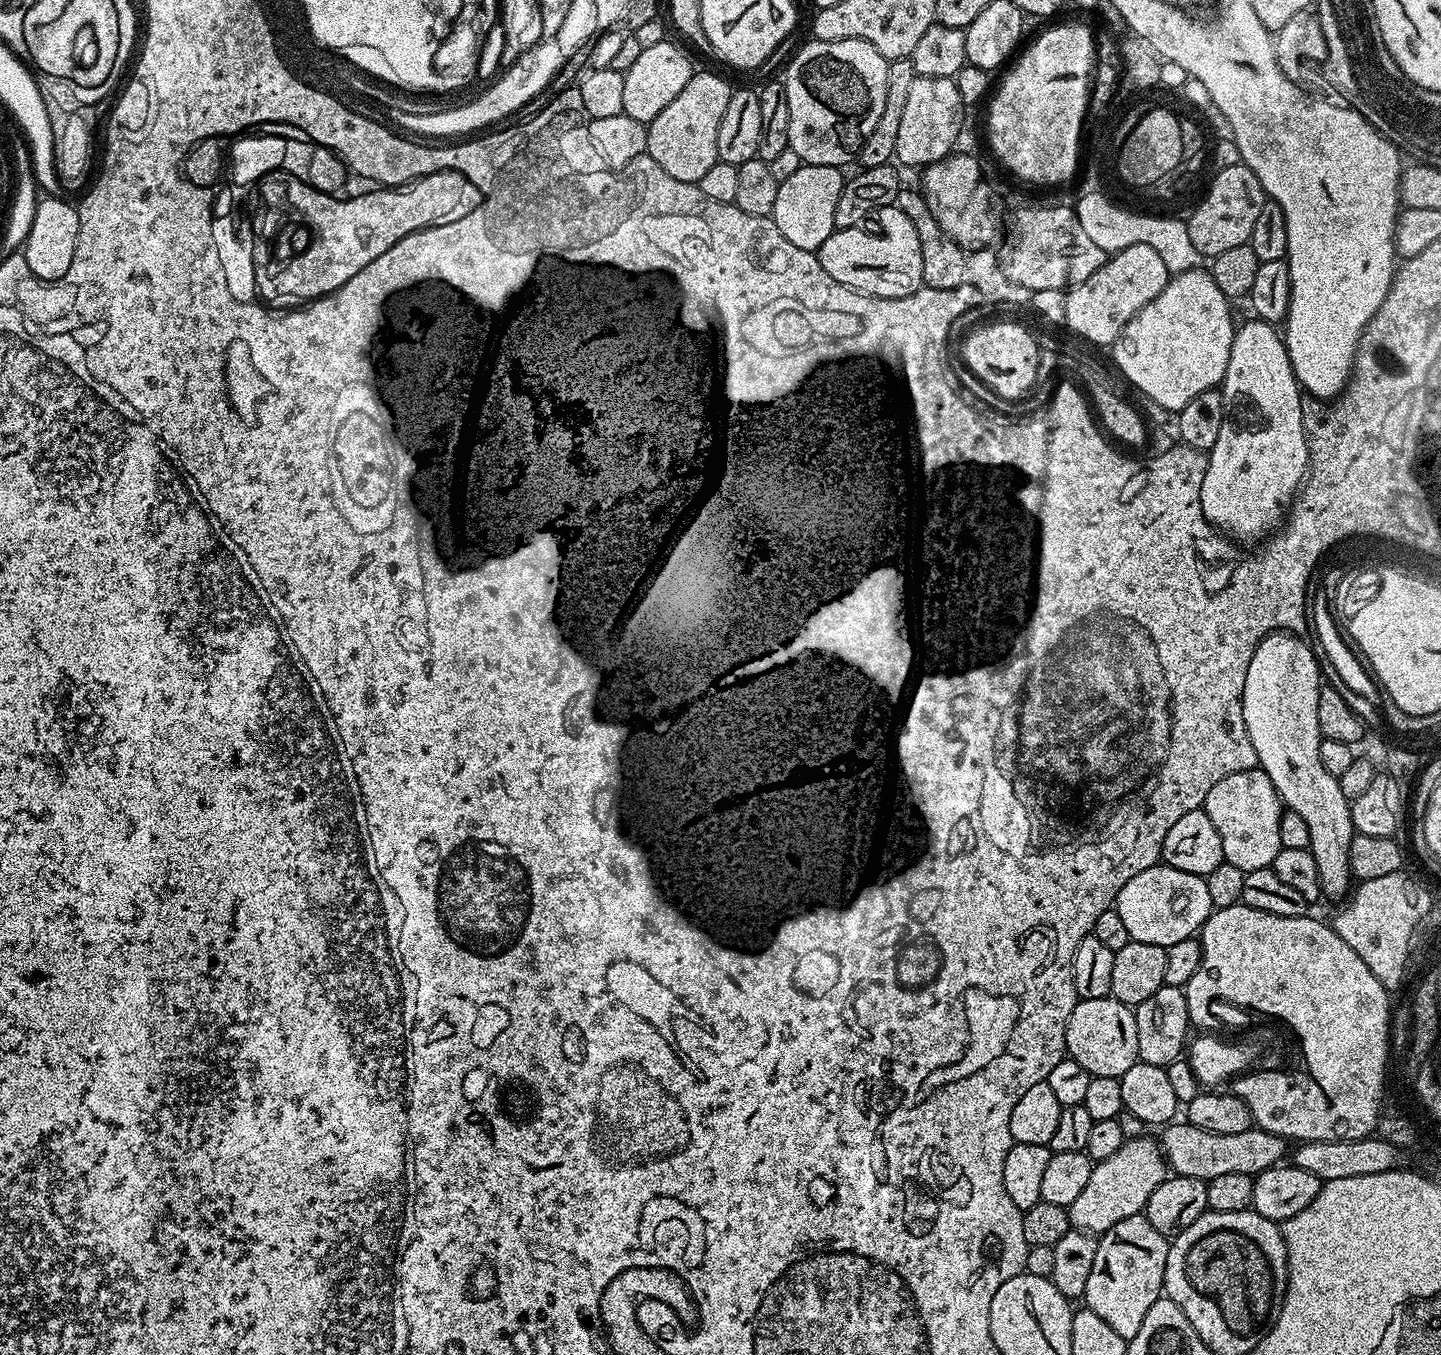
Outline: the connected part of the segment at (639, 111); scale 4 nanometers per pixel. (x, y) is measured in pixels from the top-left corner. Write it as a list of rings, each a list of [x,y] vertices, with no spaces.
[[[671,39],[658,42],[658,46],[646,46],[641,48],[638,58],[634,58],[634,66],[630,66],[623,72],[624,85],[622,86],[623,115],[642,122],[645,126],[652,121],[690,82],[694,71],[692,60],[676,44],[671,44]]]

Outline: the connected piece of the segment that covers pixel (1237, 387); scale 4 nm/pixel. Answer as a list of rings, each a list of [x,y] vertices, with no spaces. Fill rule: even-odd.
[[[1259,318],[1251,319],[1242,325],[1241,328],[1239,325],[1232,334],[1230,358],[1226,362],[1226,374],[1222,381],[1222,407],[1224,409],[1222,426],[1218,430],[1218,442],[1214,442],[1214,446],[1207,453],[1208,465],[1206,466],[1206,478],[1202,478],[1202,490],[1200,491],[1202,512],[1205,518],[1210,521],[1213,528],[1219,530],[1229,538],[1235,538],[1241,545],[1252,544],[1255,540],[1260,539],[1260,541],[1263,541],[1265,537],[1275,533],[1285,523],[1286,513],[1291,509],[1294,501],[1297,499],[1298,493],[1310,471],[1310,436],[1304,430],[1302,389],[1292,369],[1292,363],[1288,357],[1288,347],[1284,344],[1283,335],[1273,325],[1269,324],[1267,320]]]

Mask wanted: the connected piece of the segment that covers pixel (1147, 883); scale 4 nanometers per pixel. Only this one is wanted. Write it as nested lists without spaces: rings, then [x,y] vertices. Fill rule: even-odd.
[[[1163,862],[1142,870],[1142,874],[1134,874],[1134,878],[1130,878],[1116,895],[1114,909],[1129,931],[1130,940],[1150,942],[1167,949],[1174,946],[1174,942],[1193,939],[1214,911],[1210,902],[1210,890],[1206,890],[1205,877],[1186,874],[1186,870],[1174,870]]]

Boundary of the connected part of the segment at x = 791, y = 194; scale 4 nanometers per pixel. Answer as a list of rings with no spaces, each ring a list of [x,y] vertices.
[[[801,163],[790,178],[780,181],[778,198],[774,198],[772,221],[782,230],[788,241],[794,242],[807,252],[816,252],[830,238],[837,227],[834,222],[834,210],[838,210],[838,198],[844,189],[845,173],[834,166]]]

